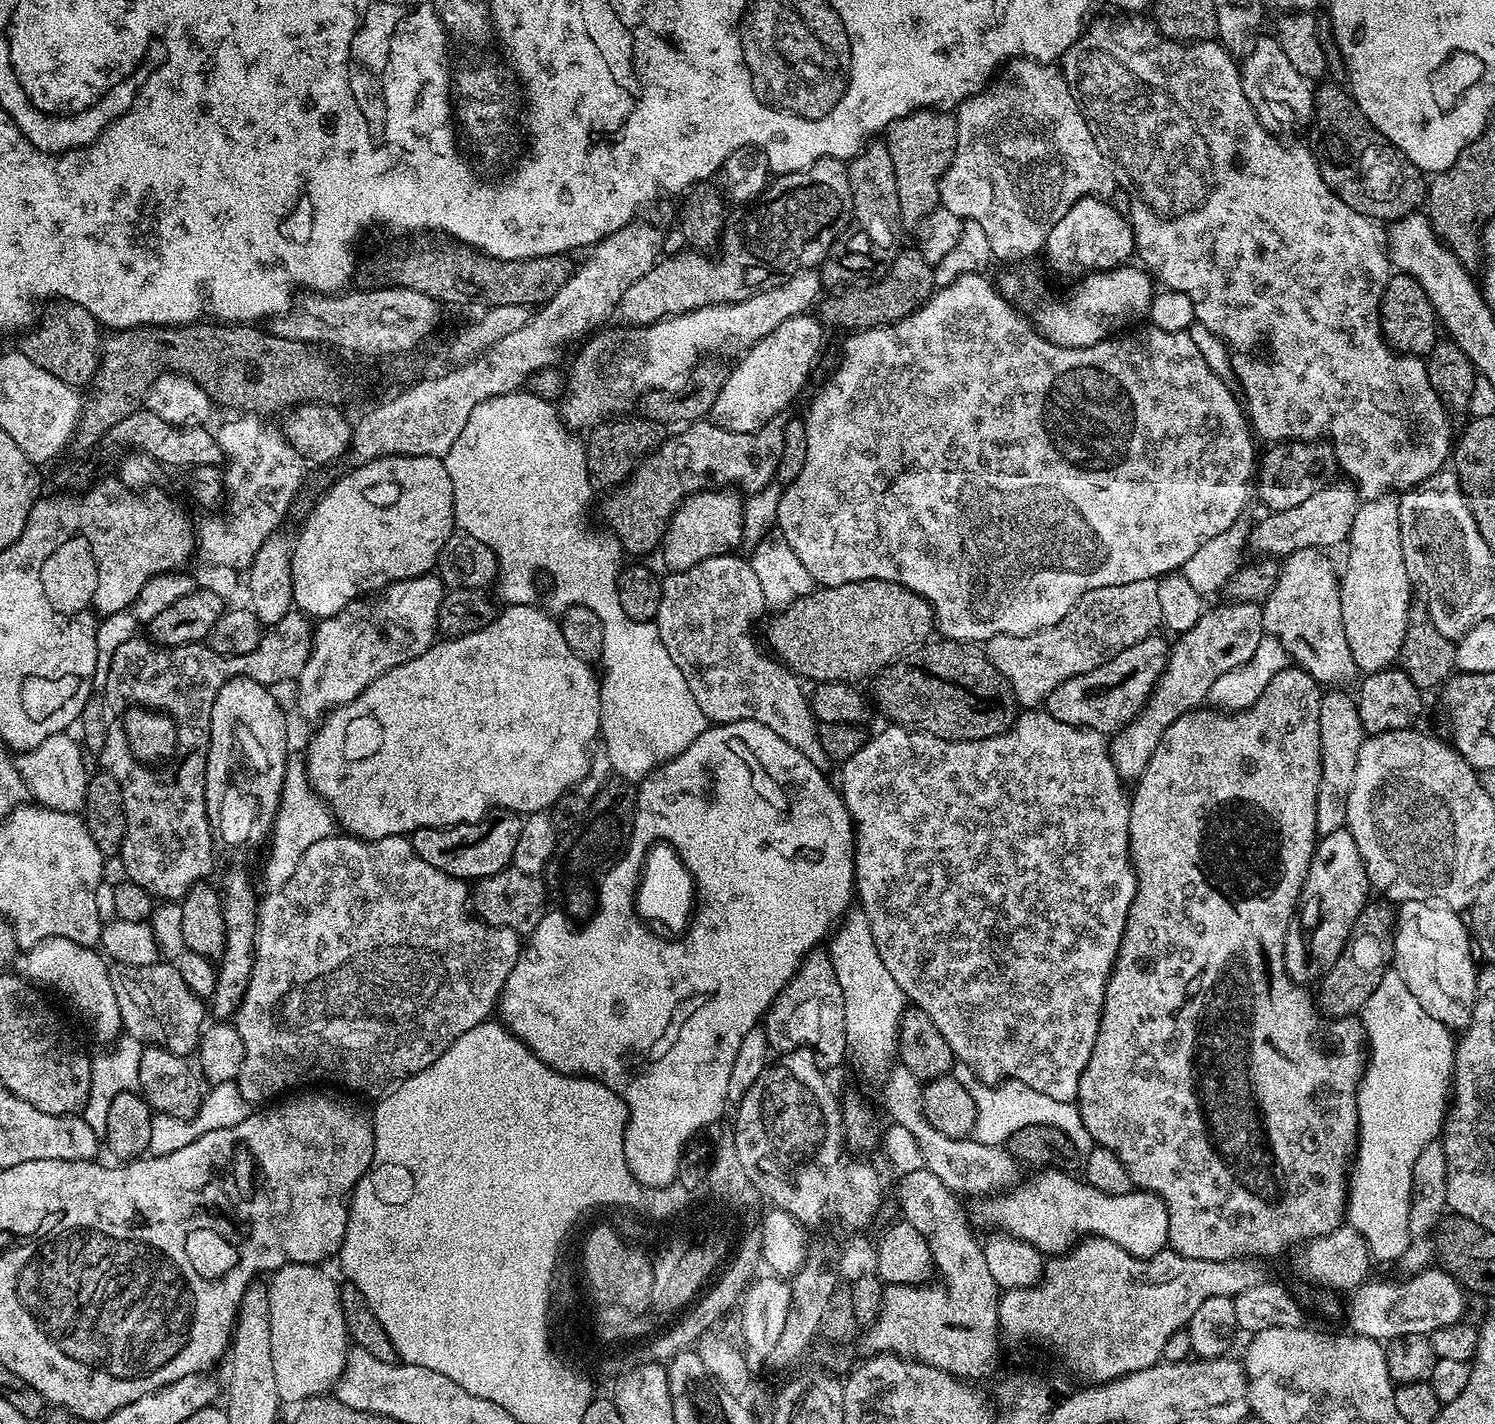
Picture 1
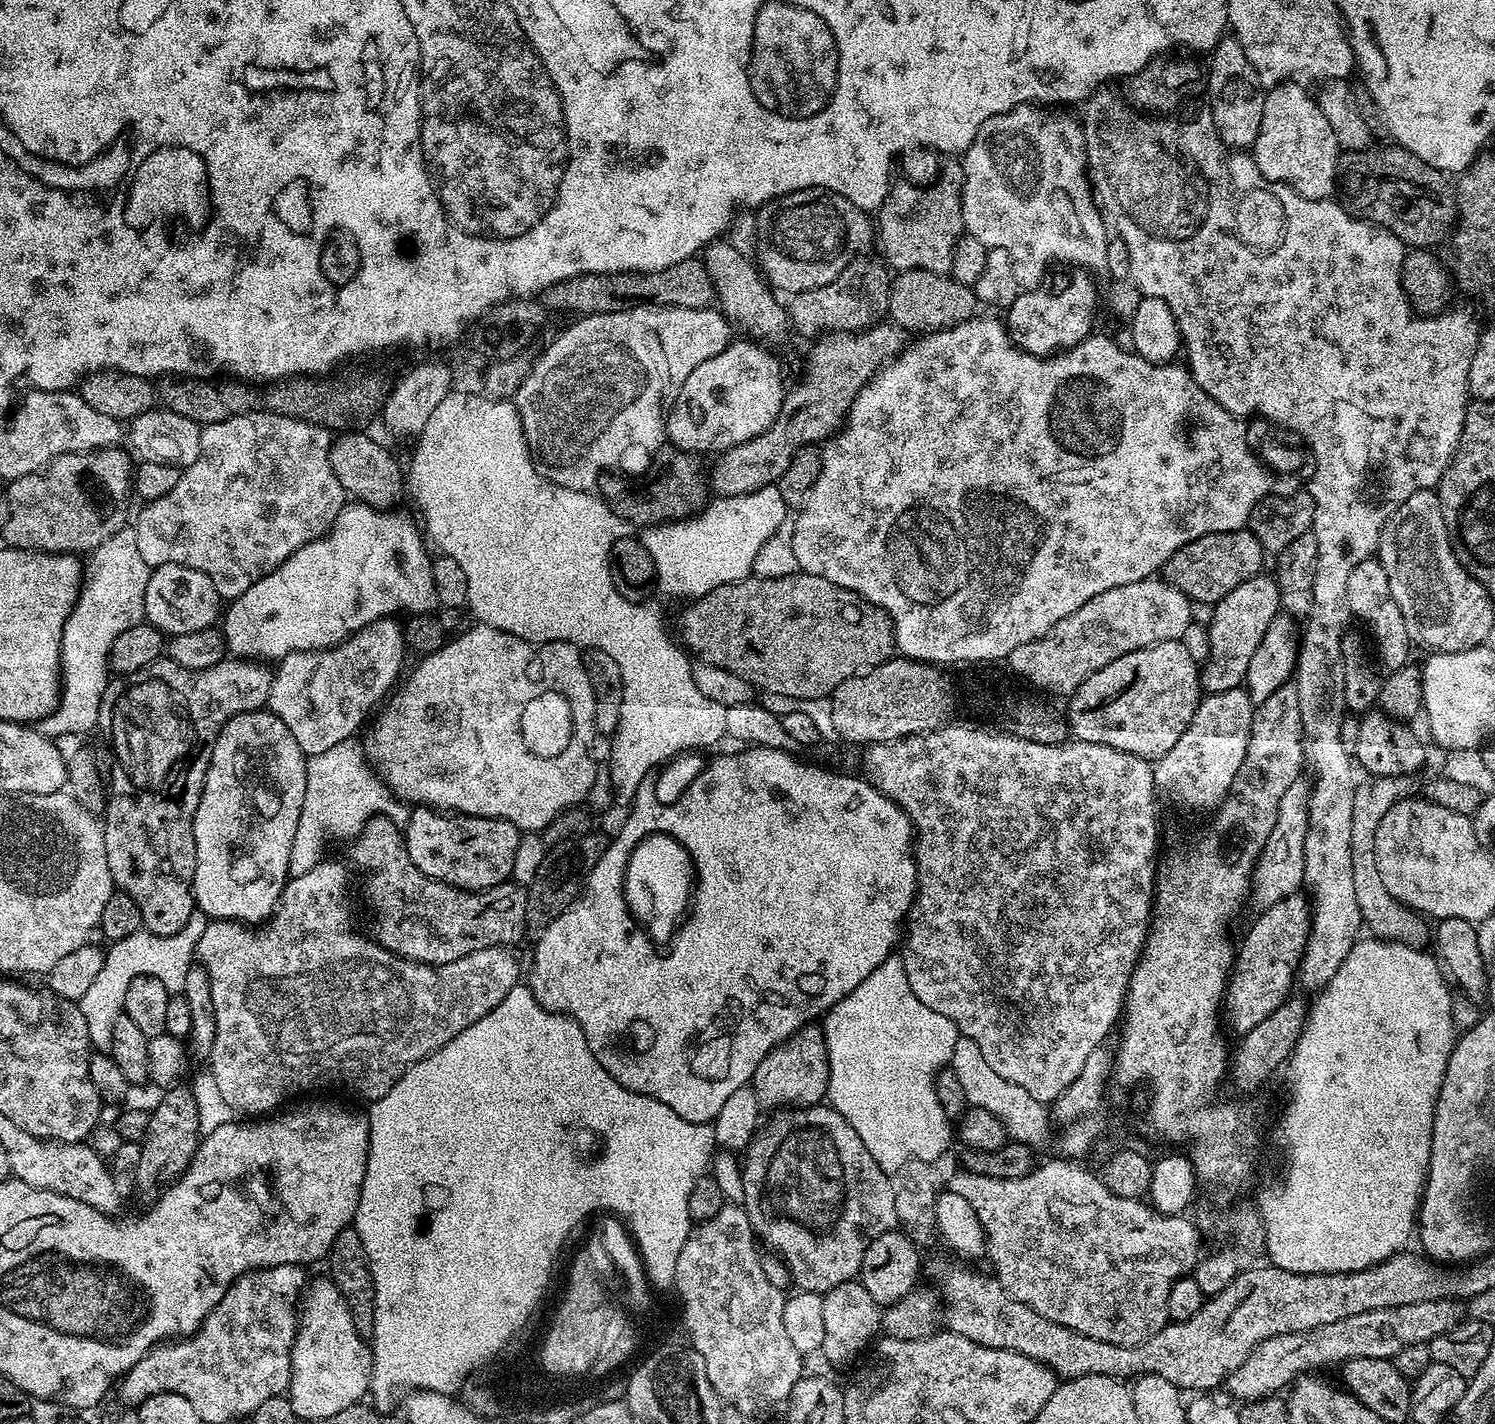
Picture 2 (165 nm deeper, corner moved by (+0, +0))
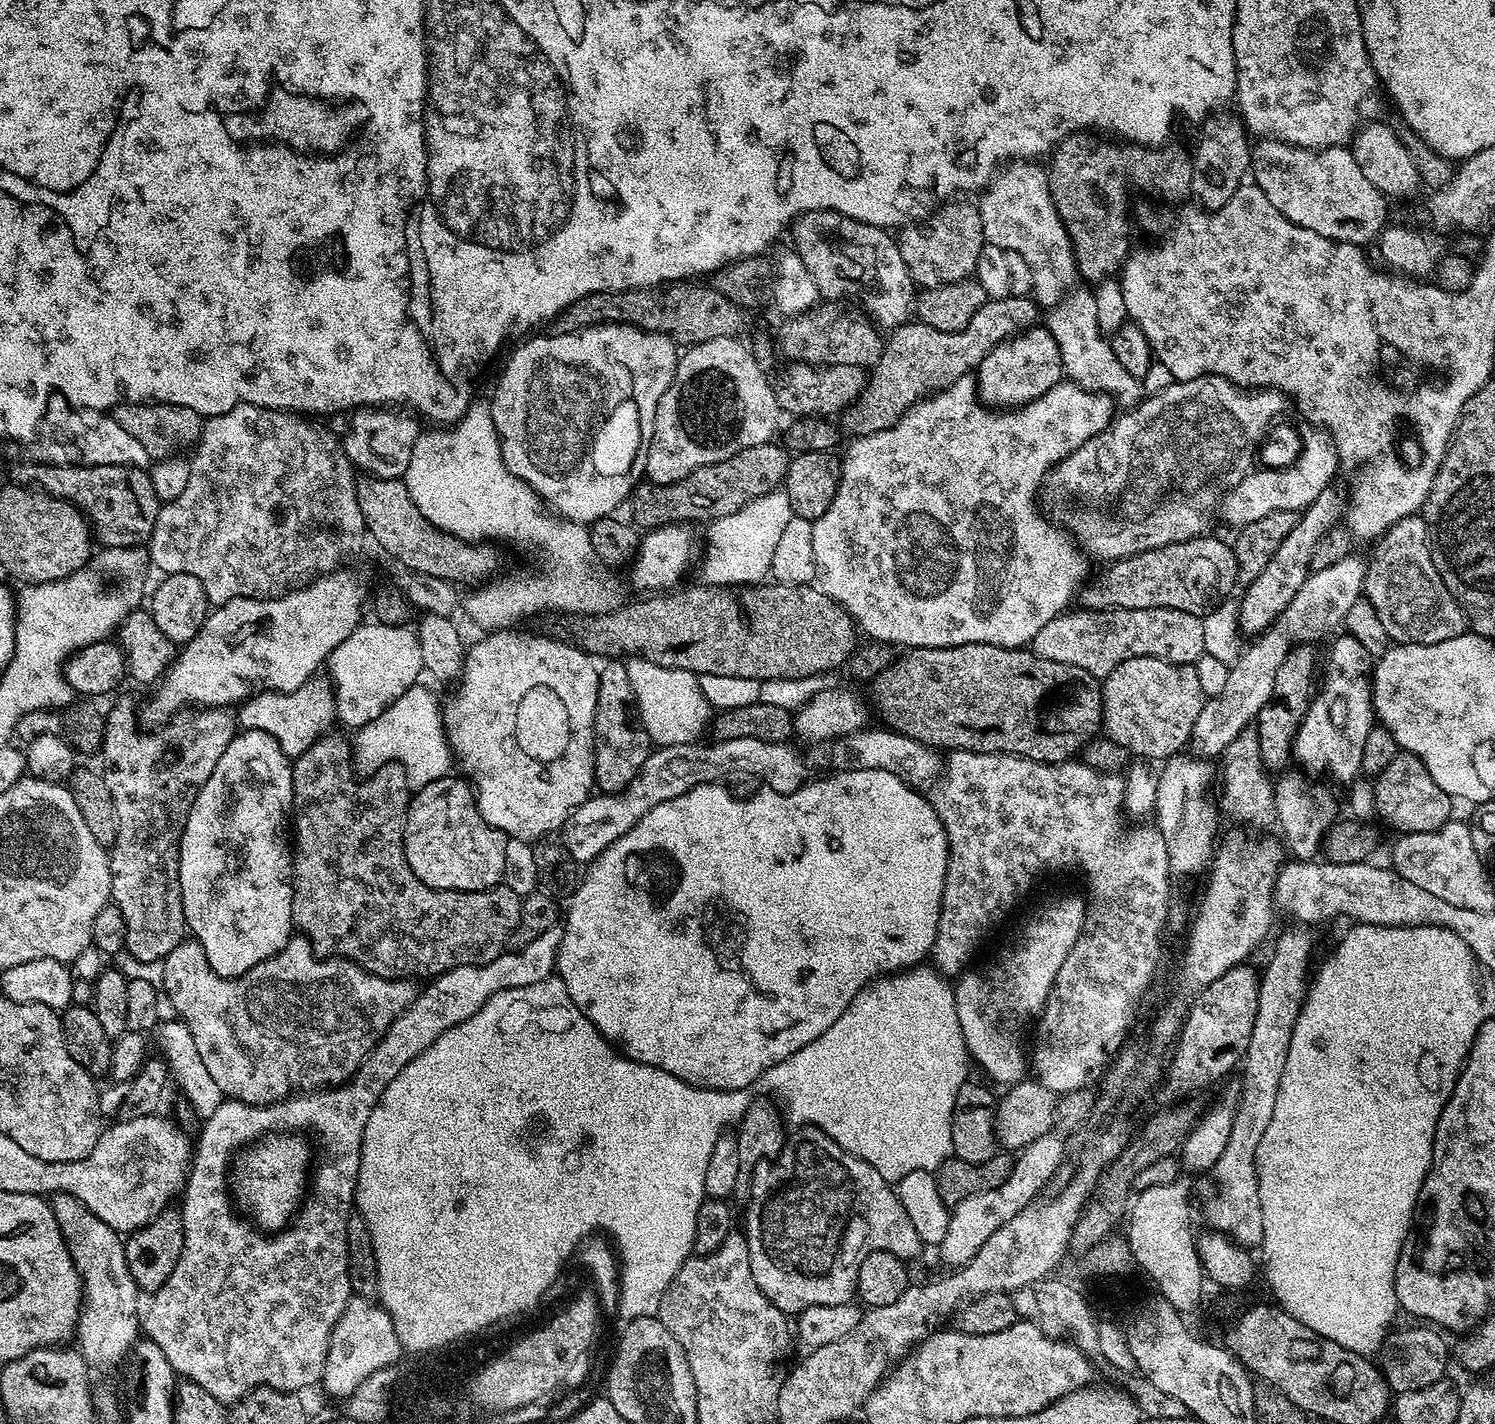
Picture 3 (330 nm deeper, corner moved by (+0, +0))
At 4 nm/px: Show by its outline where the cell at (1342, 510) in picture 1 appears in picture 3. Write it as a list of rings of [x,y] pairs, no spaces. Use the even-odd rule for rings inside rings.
[[[1212,535],[1195,536],[1109,563],[1105,567],[1108,569],[1096,581],[1093,579],[1081,587],[1078,593],[1079,607],[1084,610],[1169,608],[1197,614],[1211,609],[1220,600],[1219,596],[1226,595],[1238,584],[1235,547],[1229,541],[1227,544]]]

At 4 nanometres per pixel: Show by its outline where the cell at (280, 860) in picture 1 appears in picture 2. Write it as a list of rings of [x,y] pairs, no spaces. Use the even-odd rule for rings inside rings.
[[[359,739],[338,742],[330,750],[308,760],[306,798],[302,802],[298,830],[294,830],[294,846],[290,846],[289,877],[306,874],[306,870],[319,864],[324,854],[324,843],[328,839],[343,842],[355,840],[369,818],[377,814],[387,814],[395,824],[407,825],[409,811],[409,805],[393,796],[378,779]]]

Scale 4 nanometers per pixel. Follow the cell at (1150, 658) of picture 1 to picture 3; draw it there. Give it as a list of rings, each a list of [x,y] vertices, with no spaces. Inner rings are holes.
[[[1143,656],[1142,658],[1130,658],[1126,662],[1119,664],[1109,676],[1103,677],[1102,691],[1104,694],[1103,735],[1107,737],[1107,739],[1118,742],[1118,746],[1122,746],[1133,757],[1143,758],[1148,762],[1153,762],[1152,760],[1160,760],[1159,762],[1167,761],[1169,758],[1177,755],[1177,753],[1181,751],[1180,747],[1182,747],[1183,744],[1185,747],[1185,745],[1191,741],[1194,724],[1198,719],[1198,714],[1202,713],[1202,708],[1206,701],[1202,686],[1198,683],[1198,674],[1196,673],[1196,669],[1193,665],[1175,664],[1169,660],[1163,660],[1162,658],[1150,658],[1149,656]]]

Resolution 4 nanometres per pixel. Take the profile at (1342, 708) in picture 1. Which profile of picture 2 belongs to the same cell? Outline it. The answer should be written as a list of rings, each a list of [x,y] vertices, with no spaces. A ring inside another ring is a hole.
[[[1307,779],[1295,780],[1282,794],[1282,802],[1278,802],[1278,818],[1274,822],[1274,830],[1262,850],[1262,854],[1256,859],[1256,869],[1252,871],[1252,891],[1250,893],[1253,901],[1257,900],[1260,906],[1267,906],[1278,902],[1287,896],[1295,896],[1301,891],[1304,884],[1304,847],[1306,846],[1306,834],[1308,833],[1308,799],[1312,796],[1312,789]]]

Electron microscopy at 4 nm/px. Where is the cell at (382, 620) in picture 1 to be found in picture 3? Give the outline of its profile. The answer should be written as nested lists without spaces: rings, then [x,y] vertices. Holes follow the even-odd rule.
[[[320,678],[306,681],[293,692],[257,691],[238,708],[238,724],[241,729],[253,728],[270,734],[279,741],[280,748],[290,758],[301,756],[318,737],[325,735],[333,727],[332,722],[336,719],[333,685],[328,682],[323,684]]]

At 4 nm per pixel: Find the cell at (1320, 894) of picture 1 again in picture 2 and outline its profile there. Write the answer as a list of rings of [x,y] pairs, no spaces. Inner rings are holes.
[[[1297,894],[1295,896],[1287,896],[1278,902],[1267,905],[1267,907],[1265,907],[1261,912],[1264,913],[1262,913],[1261,916],[1249,926],[1248,933],[1245,934],[1244,941],[1240,944],[1240,952],[1238,948],[1238,955],[1235,957],[1234,967],[1226,985],[1226,1012],[1227,1015],[1228,1012],[1232,1015],[1232,1024],[1237,1028],[1237,1033],[1240,1034],[1254,1030],[1254,1026],[1258,1026],[1258,1022],[1262,1022],[1262,1018],[1270,1018],[1270,1014],[1274,1014],[1274,1010],[1278,1010],[1278,1006],[1282,1006],[1289,999],[1290,993],[1288,993],[1288,991],[1291,990],[1292,984],[1294,988],[1294,981],[1297,979],[1300,970],[1300,959],[1304,957],[1304,951],[1308,945],[1308,935],[1312,933],[1312,905],[1307,895]]]

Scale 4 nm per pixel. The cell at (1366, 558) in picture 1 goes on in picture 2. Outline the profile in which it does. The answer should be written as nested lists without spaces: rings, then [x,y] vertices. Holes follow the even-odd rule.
[[[1379,559],[1367,560],[1354,568],[1347,582],[1347,604],[1353,617],[1357,621],[1364,622],[1374,634],[1376,662],[1383,675],[1393,673],[1394,670],[1409,663],[1412,643],[1406,631],[1406,624],[1402,619],[1402,612],[1390,594],[1390,584],[1386,579],[1385,568],[1381,566]]]

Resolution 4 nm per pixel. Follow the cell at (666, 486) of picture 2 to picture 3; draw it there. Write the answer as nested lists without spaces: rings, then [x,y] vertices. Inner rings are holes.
[[[769,442],[750,446],[746,450],[735,452],[722,462],[696,468],[689,476],[683,476],[672,484],[641,483],[630,497],[631,523],[640,530],[651,530],[671,524],[696,526],[699,520],[713,522],[726,518],[727,515],[741,510],[752,499],[777,491],[784,483],[784,475],[790,461],[787,447],[777,444]]]

